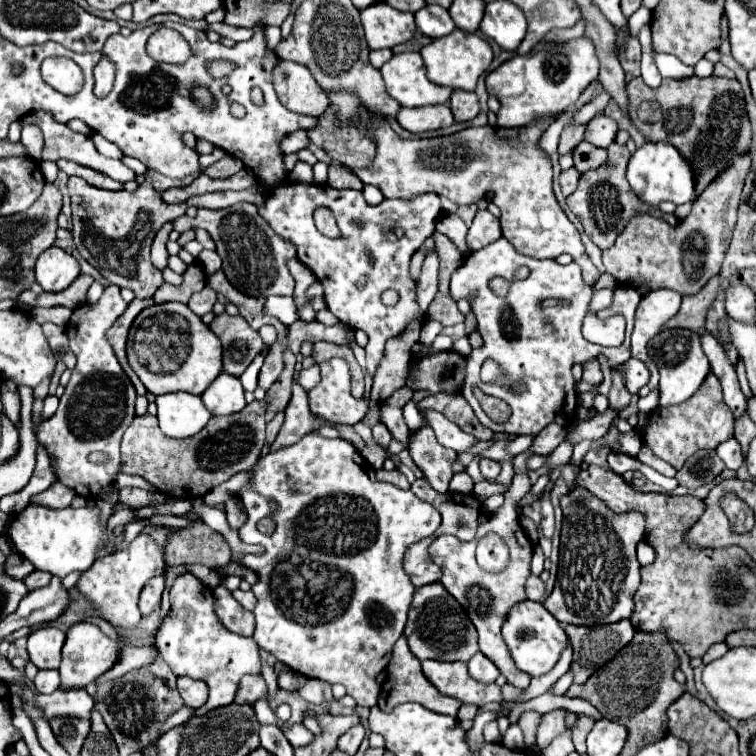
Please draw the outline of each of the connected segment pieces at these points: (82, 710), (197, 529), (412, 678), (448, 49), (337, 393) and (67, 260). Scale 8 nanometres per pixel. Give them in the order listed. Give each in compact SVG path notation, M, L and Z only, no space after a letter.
M23 683L25 687L25 695L29 699L33 699L43 711L45 717L57 717L57 715L75 715L75 717L89 717L91 709L93 709L93 697L85 691L85 689L57 689L51 695L37 695L31 693L31 689Z
M197 521L193 527L169 535L165 559L169 565L199 563L209 569L221 569L231 563L231 549L219 533Z
M401 637L401 639L395 643L395 647L393 647L387 673L389 673L389 679L387 679L387 683L381 685L379 709L383 709L383 711L389 713L389 711L393 711L397 705L413 701L413 703L419 703L419 705L423 705L423 707L427 707L427 709L431 709L431 711L443 713L443 715L451 715L451 717L457 715L457 711L459 711L459 707L461 707L459 699L441 695L441 693L427 681L427 677L425 677L423 671L421 671L421 661L409 651L409 645L407 645L405 637Z
M455 29L441 39L433 39L427 47L423 47L421 55L427 67L427 77L433 83L451 89L465 89L465 91L475 91L477 79L489 69L493 61L491 45L479 33L467 33L461 29Z
M329 359L319 363L321 369L321 381L317 387L313 387L309 391L309 407L315 415L331 421L331 423L347 423L347 425L355 425L365 417L365 407L367 401L365 399L355 399L349 393L349 365L343 359Z
M53 245L39 255L35 275L43 291L63 291L79 275L79 263L73 255Z

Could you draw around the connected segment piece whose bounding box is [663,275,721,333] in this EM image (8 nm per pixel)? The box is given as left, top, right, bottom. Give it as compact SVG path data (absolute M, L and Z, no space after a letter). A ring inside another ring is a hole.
M719 275L713 277L695 297L683 297L681 309L679 313L667 321L667 325L663 325L665 329L691 329L695 333L701 333L705 327L705 315L707 309L711 305L711 301L715 299L715 293L719 293Z

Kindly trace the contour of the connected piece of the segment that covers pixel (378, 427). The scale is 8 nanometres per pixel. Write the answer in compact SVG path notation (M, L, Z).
M375 423L375 425L373 425L373 439L375 439L379 445L387 447L389 441L391 441L391 433L389 433L389 429L387 429L383 423Z

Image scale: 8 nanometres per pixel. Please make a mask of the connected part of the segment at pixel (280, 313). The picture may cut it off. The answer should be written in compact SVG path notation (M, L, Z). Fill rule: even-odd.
M269 297L265 311L273 317L277 317L281 323L291 325L295 321L299 321L299 311L297 305L293 301L293 297Z

